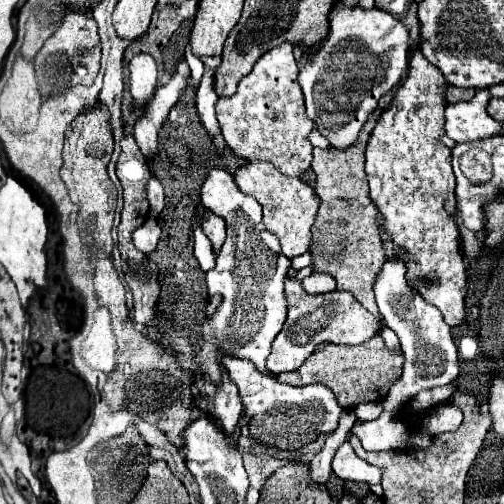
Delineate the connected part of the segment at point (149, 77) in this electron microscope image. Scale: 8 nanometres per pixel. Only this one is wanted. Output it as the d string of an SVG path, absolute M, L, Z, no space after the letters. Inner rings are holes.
M138 53L130 61L128 69L130 69L130 93L134 97L134 109L142 109L156 91L156 77L158 77L156 61L152 59L152 55Z

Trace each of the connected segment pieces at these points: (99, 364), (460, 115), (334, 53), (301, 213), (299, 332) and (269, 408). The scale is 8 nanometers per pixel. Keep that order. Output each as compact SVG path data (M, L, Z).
M98 307L94 313L94 327L82 345L82 357L94 369L110 373L116 367L116 349L110 313L106 307Z
M488 89L476 91L472 101L460 101L454 105L446 105L446 133L452 141L478 141L500 133L502 123L496 123L490 115L486 115L486 101L492 95Z
M342 1L328 13L328 35L322 47L300 65L300 87L306 97L306 113L326 135L332 147L350 147L378 99L386 95L408 69L408 31L390 13L378 9L346 7Z
M268 161L246 163L236 169L234 177L240 191L252 195L264 207L264 225L280 239L282 253L290 259L304 255L310 247L310 241L312 241L310 229L316 221L316 213L320 207L320 197L316 195L316 191L308 183L304 183L300 177L282 175Z
M290 269L286 279L286 299L288 299L288 319L274 339L272 353L266 361L270 373L280 375L284 371L296 371L320 343L340 343L358 345L368 341L380 331L380 321L368 313L358 299L348 291L330 291L326 295L310 295L304 291L302 283L296 279L296 271Z
M222 355L220 359L232 375L232 381L238 385L242 405L248 415L250 437L278 449L300 449L312 443L320 433L332 433L338 427L342 407L326 385L312 383L304 387L292 387L272 379L272 375L260 373L252 361L232 355Z

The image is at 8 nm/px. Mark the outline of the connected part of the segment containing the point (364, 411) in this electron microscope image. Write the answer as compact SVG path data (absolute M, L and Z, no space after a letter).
M390 257L384 261L380 273L376 275L374 293L376 293L376 303L384 319L384 325L388 325L400 339L404 364L400 379L394 383L394 387L384 397L382 405L378 401L372 401L372 403L360 403L354 409L358 421L376 419L376 415L382 413L382 407L388 412L397 411L418 391L440 387L440 385L450 385L458 377L458 351L456 351L450 327L444 321L442 313L434 305L426 303L420 297L420 293L408 285L406 263L402 259Z

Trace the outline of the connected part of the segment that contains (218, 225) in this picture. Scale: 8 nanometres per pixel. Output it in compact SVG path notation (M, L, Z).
M206 211L202 217L202 231L212 241L214 251L220 251L224 239L226 239L226 223L218 215L212 215L212 211Z

